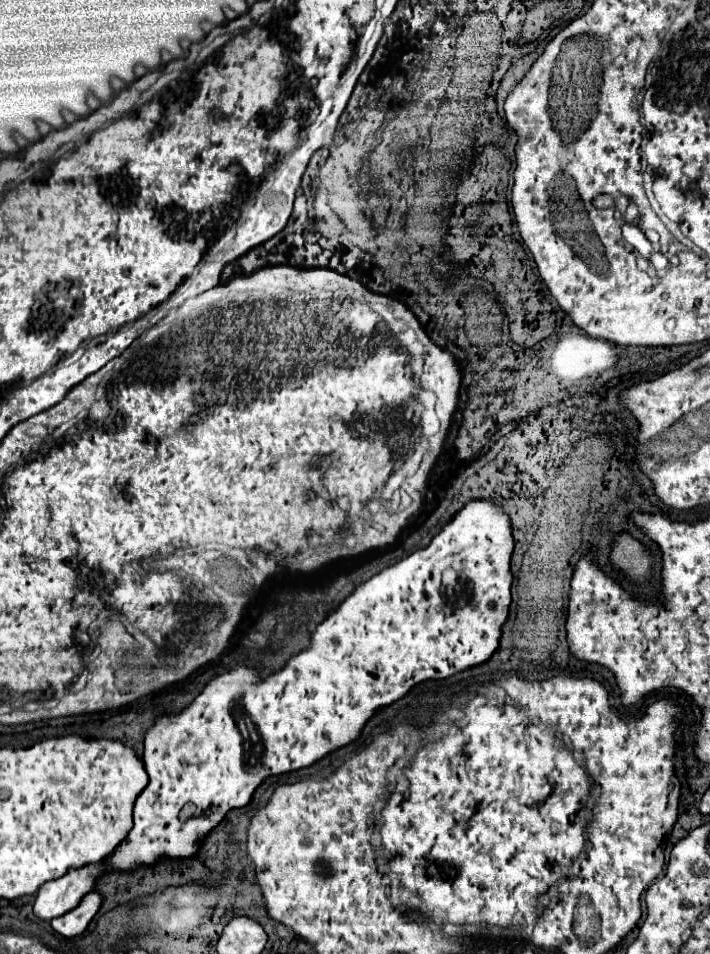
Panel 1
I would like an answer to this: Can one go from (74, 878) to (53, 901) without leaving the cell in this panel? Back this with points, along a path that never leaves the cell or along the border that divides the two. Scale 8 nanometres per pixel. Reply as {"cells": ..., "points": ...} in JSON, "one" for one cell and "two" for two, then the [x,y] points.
{"cells":"one","points":[[64,883]]}

